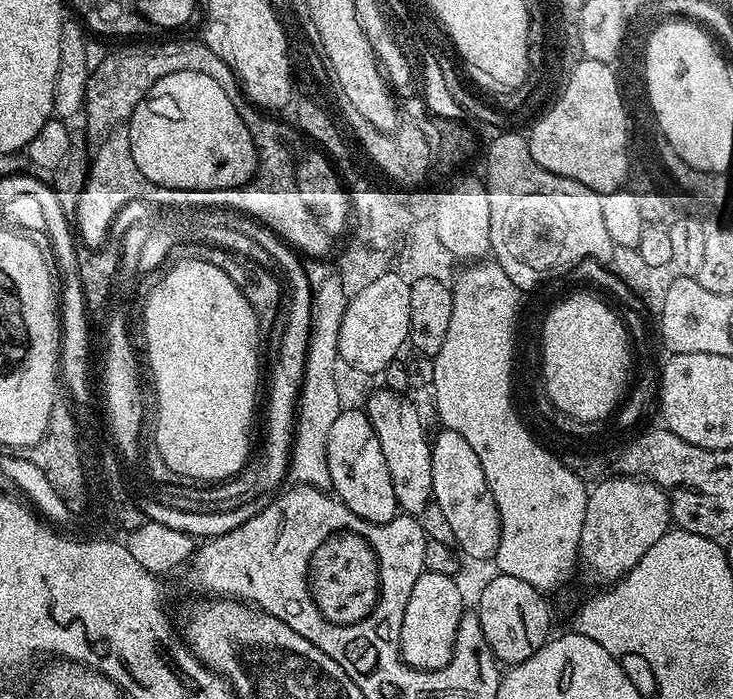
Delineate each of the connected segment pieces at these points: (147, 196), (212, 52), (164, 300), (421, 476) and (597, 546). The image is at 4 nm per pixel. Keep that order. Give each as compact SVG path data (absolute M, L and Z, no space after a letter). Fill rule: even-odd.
M106 144L96 160L94 172L88 172L86 186L78 198L78 206L74 213L74 226L79 241L98 250L107 243L108 230L119 217L121 210L132 201L146 201L151 206L184 206L184 208L203 207L212 208L212 190L182 190L181 188L164 187L150 182L148 178L134 164L131 152L124 152L124 172L120 172L120 148L116 144ZM112 148L112 152L108 152Z
M201 39L193 40L170 40L160 44L140 44L144 42L134 42L132 46L122 48L114 53L107 53L89 71L87 78L86 94L84 95L84 117L86 118L87 146L88 152L96 152L96 146L100 146L102 141L116 131L127 131L128 121L131 119L132 105L141 100L142 91L148 91L152 85L156 70L153 70L154 55L160 58L160 69L157 69L157 76L166 77L167 74L178 73L179 71L191 71L198 74L209 75L214 78L216 72L216 60L221 60L223 55L218 53L213 47L209 47L208 54L200 54L200 48L206 47L207 43Z
M185 258L178 259L176 265L157 282L152 288L152 293L149 294L148 300L143 301L142 320L144 320L144 340L148 343L148 364L152 367L152 380L156 383L156 448L160 451L159 459L166 466L171 466L172 469L177 469L178 474L188 477L192 482L217 482L235 476L237 472L249 463L248 460L248 443L252 440L252 415L256 412L256 383L260 380L260 356L256 353L256 340L258 341L258 329L256 319L254 318L254 310L250 310L250 302L246 302L246 298L238 290L238 286L234 286L234 282L230 282L230 278L222 270L218 270L218 266L214 266L210 262L200 260L187 260Z
M376 390L367 399L366 411L382 442L382 455L394 482L397 509L404 514L421 514L432 499L432 446L430 432L420 421L420 412L407 400L407 395L391 390Z
M638 475L627 480L603 479L600 484L591 485L588 494L586 518L582 522L579 563L588 567L588 572L594 579L615 582L623 578L640 561L642 554L646 554L646 550L650 550L650 546L654 546L658 538L670 531L672 523L672 505L668 503L668 493L652 480Z

